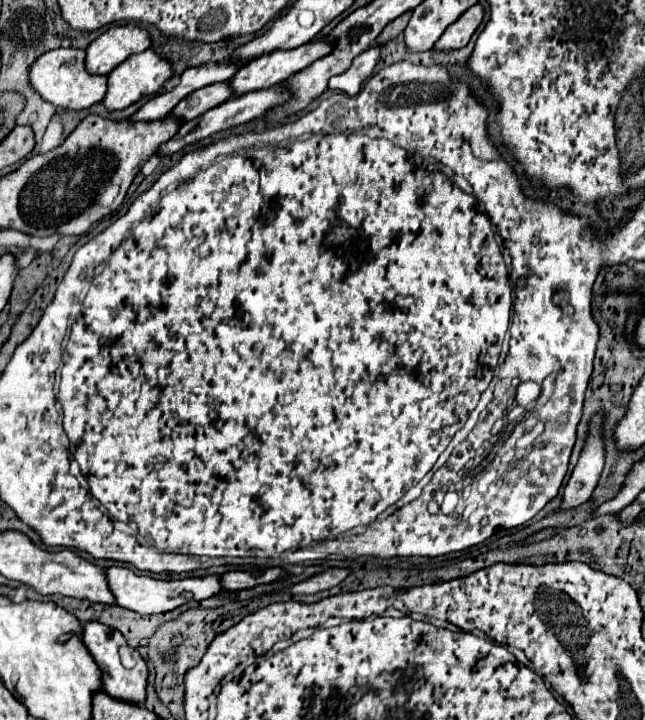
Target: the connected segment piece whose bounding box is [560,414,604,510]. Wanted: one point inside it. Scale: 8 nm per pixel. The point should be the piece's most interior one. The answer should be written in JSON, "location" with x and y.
{"location":[579,489]}

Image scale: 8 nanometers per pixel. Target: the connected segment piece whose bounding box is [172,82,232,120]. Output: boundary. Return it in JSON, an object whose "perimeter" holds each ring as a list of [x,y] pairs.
{"perimeter":[[[218,82],[218,84],[210,84],[206,88],[200,88],[196,92],[192,92],[190,96],[186,96],[174,110],[172,116],[182,118],[182,120],[192,120],[200,114],[204,114],[206,110],[220,106],[222,102],[226,102],[232,96],[232,88],[228,82]]]}

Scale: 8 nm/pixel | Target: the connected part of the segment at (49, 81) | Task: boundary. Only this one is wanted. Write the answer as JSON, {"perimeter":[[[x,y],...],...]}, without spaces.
{"perimeter":[[[62,48],[62,50],[46,52],[30,68],[32,86],[36,88],[36,92],[40,92],[40,96],[44,100],[48,100],[50,104],[54,104],[58,108],[64,108],[64,110],[84,110],[84,108],[90,108],[92,104],[98,104],[98,102],[104,100],[108,76],[88,74],[86,66],[84,66],[84,60],[86,60],[86,52],[84,50]]]}

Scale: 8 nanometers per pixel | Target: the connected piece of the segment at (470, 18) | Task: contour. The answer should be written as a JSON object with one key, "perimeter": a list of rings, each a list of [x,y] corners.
{"perimeter":[[[474,4],[454,24],[450,24],[446,28],[446,32],[434,44],[434,48],[436,50],[464,48],[470,42],[470,38],[476,32],[476,28],[482,24],[482,20],[484,20],[484,8],[482,8],[482,4]]]}

